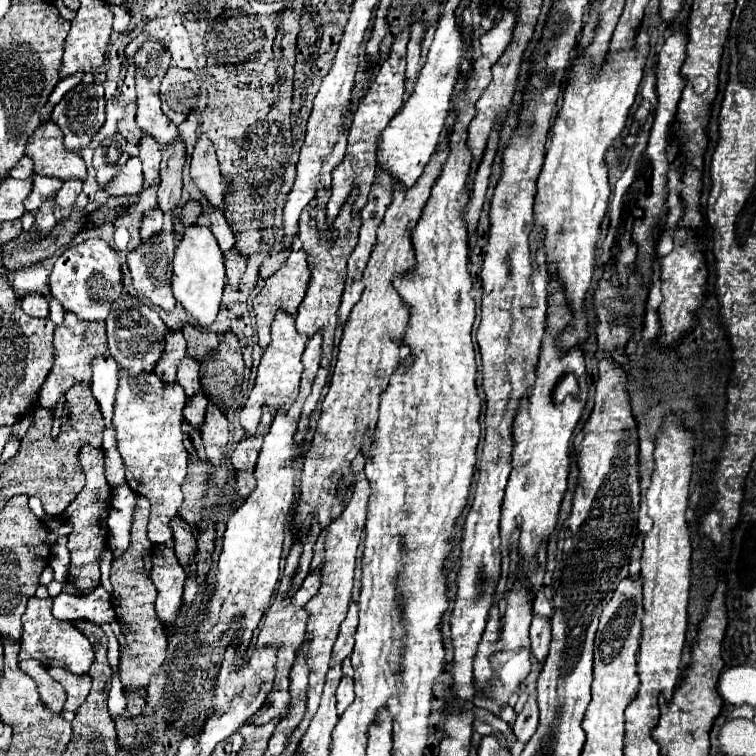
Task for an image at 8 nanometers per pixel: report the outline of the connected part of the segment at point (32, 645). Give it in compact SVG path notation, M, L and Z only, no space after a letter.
M30 598L26 604L26 612L22 618L22 638L20 638L20 654L18 660L26 660L26 658L34 658L38 662L42 662L46 668L50 666L60 666L66 668L74 674L84 674L88 672L88 668L92 666L94 660L94 652L92 652L92 644L90 640L78 632L70 622L64 620L56 620L52 616L52 600L40 600L40 598Z

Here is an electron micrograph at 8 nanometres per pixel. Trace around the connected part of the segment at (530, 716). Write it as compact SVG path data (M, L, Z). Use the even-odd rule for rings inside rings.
M528 696L522 712L516 716L514 722L514 734L518 736L520 742L528 742L538 726L538 706L536 706L536 696Z

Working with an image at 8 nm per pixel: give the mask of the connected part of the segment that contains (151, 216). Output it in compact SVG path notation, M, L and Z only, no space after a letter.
M150 208L144 212L144 218L142 218L142 224L140 224L140 236L142 238L150 238L152 234L158 234L162 230L162 214L160 210Z

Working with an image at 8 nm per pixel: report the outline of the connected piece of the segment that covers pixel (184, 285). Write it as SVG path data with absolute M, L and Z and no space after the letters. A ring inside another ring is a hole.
M200 224L188 226L182 240L176 246L172 264L174 264L174 272L172 272L170 284L172 284L174 298L186 308L188 314L192 314L192 318L196 320L196 324L200 328L210 326L216 320L216 314L220 308L220 298L222 298L222 288L226 284L224 254L218 248L218 242L216 242L212 230L208 230L208 226L200 226Z

